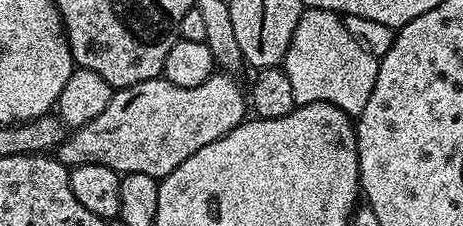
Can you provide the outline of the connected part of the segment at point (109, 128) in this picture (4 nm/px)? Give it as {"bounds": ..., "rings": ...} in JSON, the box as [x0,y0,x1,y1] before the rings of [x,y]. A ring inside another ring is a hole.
{"bounds":[55,73,247,177],"rings":[[[215,73],[191,89],[171,85],[164,77],[114,90],[111,101],[95,121],[70,130],[55,158],[72,169],[79,165],[107,165],[121,175],[147,173],[164,177],[191,153],[219,141],[247,118],[247,91],[229,73]]]}

